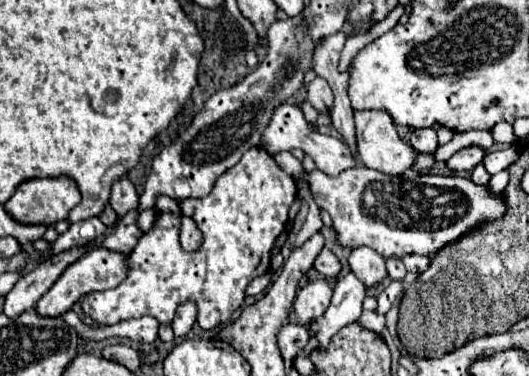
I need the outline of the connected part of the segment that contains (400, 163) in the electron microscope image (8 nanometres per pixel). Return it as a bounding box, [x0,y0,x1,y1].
[355,112,417,176]

